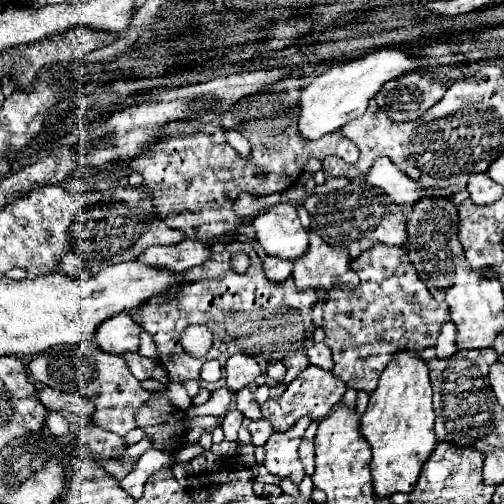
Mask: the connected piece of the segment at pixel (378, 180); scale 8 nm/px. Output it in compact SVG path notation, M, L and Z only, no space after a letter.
M378 158L372 166L370 174L366 174L366 182L382 188L396 204L412 208L422 198L440 198L446 196L444 190L426 190L420 188L412 178L408 178L402 170L398 170L388 158Z

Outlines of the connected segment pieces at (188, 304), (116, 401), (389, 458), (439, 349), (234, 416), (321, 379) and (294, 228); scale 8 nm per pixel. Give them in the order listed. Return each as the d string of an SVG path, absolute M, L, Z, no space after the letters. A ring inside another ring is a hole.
M232 242L226 246L224 252L220 252L218 256L214 256L212 260L208 260L208 264L204 266L196 266L194 270L186 270L184 272L184 278L200 278L200 280L192 280L192 282L184 282L180 292L176 296L170 296L170 298L160 298L160 300L150 300L144 308L138 310L140 314L140 324L142 328L148 332L148 334L156 334L152 336L154 344L156 344L156 350L160 354L160 366L168 372L170 376L170 384L168 384L168 390L166 390L166 396L180 408L180 410L186 410L188 408L188 394L182 386L182 382L194 378L194 380L200 380L200 368L202 368L202 362L204 360L220 360L222 354L218 354L218 344L220 342L228 342L228 354L226 354L226 360L232 356L232 354L246 354L246 356L252 356L262 372L266 372L266 364L274 364L274 362L280 362L282 358L286 358L288 354L300 350L304 346L304 342L308 340L308 334L314 330L314 326L308 324L308 320L312 320L312 308L314 304L318 302L318 296L316 292L308 290L308 292L298 292L298 314L294 314L294 310L290 308L294 304L294 298L296 298L296 288L290 280L286 280L284 284L272 284L270 280L264 278L264 272L262 272L262 262L260 258L256 256L256 252L252 250L250 244L240 244L240 242ZM236 252L246 252L252 260L250 268L244 272L244 274L236 274L230 266L230 258L236 254ZM188 324L206 324L212 332L214 332L214 346L212 350L208 352L208 356L202 360L198 358L190 358L182 346L180 346L180 334L184 332L184 328Z
M92 342L72 346L72 348L60 346L42 352L32 358L28 370L32 378L44 386L56 388L60 392L80 392L82 396L88 396L98 408L92 416L94 424L118 436L126 436L130 430L136 428L136 420L134 420L136 408L144 406L148 396L152 396L148 390L140 386L140 380L132 376L122 356L92 348Z
M400 352L382 372L376 392L370 394L368 410L360 420L360 432L372 448L372 486L374 496L388 498L396 492L412 492L424 462L436 450L432 386L428 366L416 354Z
M444 322L442 330L438 334L438 342L436 342L436 356L438 358L448 358L458 350L454 344L454 338L456 338L456 326L452 322Z
M230 410L224 418L222 418L222 430L224 430L224 434L226 434L226 440L238 440L238 428L240 428L240 424L242 424L242 420L244 420L244 414L240 412L240 410Z
M314 366L314 374L302 372L292 384L278 384L270 390L270 398L260 406L264 418L272 424L272 430L284 432L288 426L292 426L298 418L308 416L312 420L326 418L340 400L346 394L346 384L334 376L330 370L322 370Z
M292 204L272 206L252 222L258 242L270 256L298 260L308 252L308 230L300 224Z

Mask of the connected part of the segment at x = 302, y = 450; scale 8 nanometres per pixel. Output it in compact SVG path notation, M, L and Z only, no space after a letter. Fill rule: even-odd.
M312 422L300 442L300 448L298 448L298 454L300 454L300 460L302 460L302 466L304 466L304 472L308 476L312 476L314 472L314 434L316 434L316 428L318 428L318 422Z

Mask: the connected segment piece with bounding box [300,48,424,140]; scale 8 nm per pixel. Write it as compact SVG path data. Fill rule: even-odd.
M378 48L372 54L334 64L326 72L314 78L314 82L304 88L302 98L300 98L300 134L308 140L318 140L328 132L340 130L344 124L350 120L362 116L368 108L368 100L374 98L382 86L390 80L396 80L404 74L410 74L414 70L424 68L420 58L412 56L406 50L400 48Z

